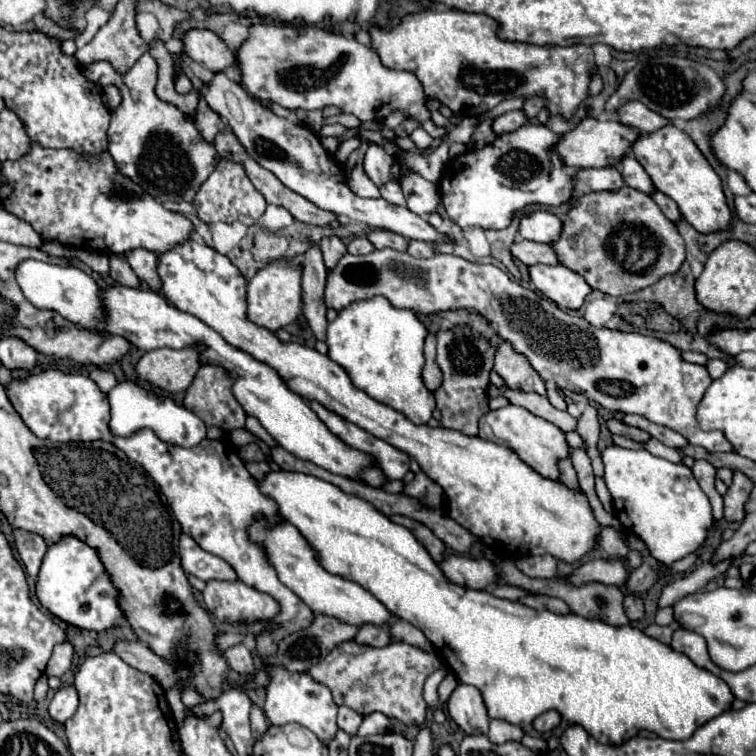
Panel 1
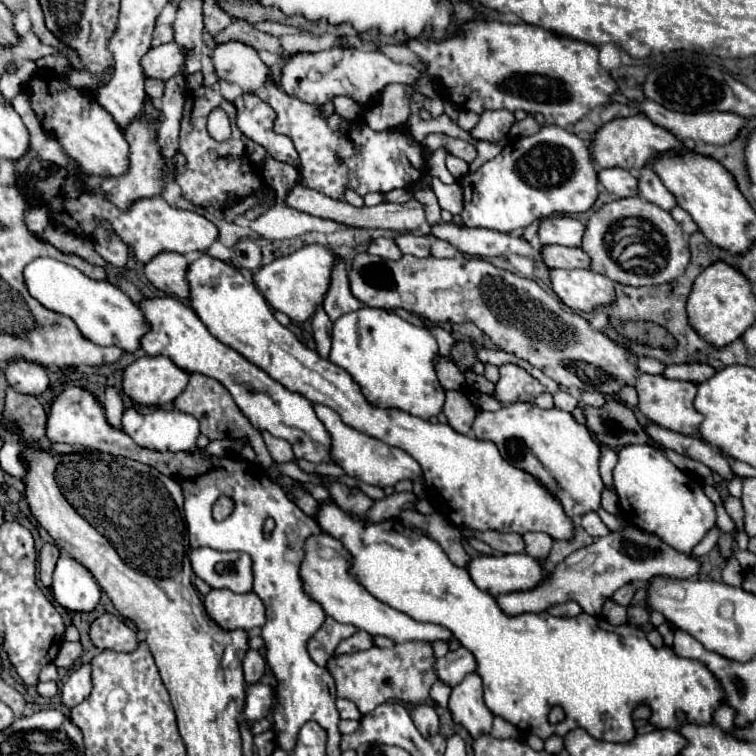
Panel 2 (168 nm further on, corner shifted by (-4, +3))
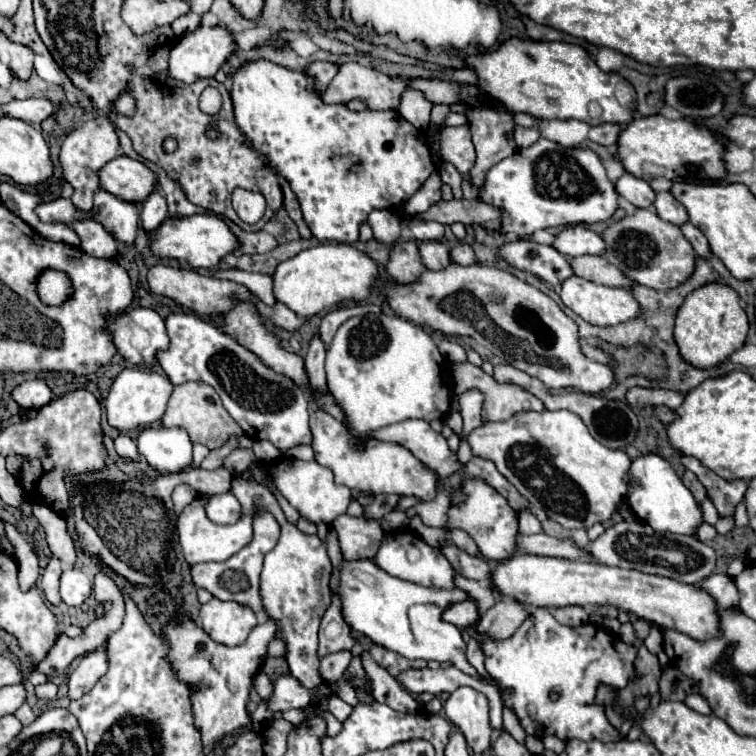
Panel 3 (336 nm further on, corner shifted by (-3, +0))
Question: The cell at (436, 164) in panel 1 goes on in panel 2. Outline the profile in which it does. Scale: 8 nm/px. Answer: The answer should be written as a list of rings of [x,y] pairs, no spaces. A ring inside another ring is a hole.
[[[436,177],[432,178],[433,192],[439,200],[439,206],[443,210],[449,210],[453,216],[459,216],[463,210],[463,190],[459,184],[451,184],[445,186],[443,182],[439,182]]]

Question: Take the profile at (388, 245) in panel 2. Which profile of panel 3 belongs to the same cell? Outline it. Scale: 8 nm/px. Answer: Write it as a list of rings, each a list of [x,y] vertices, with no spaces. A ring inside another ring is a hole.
[[[404,241],[404,243],[396,243],[390,253],[388,253],[388,261],[386,261],[386,271],[390,273],[390,277],[394,277],[400,283],[412,283],[420,277],[420,273],[426,267],[420,261],[418,255],[418,245],[414,241]]]

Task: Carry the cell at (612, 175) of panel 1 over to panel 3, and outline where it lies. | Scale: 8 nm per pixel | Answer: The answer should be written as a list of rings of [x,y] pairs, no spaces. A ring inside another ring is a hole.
[[[624,173],[616,183],[616,191],[620,197],[624,197],[626,201],[630,201],[636,207],[652,207],[654,203],[654,191],[648,185],[648,181],[638,179],[630,173]]]

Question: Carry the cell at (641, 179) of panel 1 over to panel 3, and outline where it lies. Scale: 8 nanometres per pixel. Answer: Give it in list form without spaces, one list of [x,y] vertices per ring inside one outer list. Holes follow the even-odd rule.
[[[658,191],[656,193],[654,209],[656,209],[660,219],[670,221],[674,225],[682,225],[682,223],[688,221],[688,215],[686,215],[686,209],[682,207],[682,203],[678,203],[668,191]]]

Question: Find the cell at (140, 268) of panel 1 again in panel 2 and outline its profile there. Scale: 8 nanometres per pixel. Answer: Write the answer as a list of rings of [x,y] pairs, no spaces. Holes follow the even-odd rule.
[[[161,252],[145,264],[147,280],[155,284],[157,290],[181,300],[189,298],[187,270],[189,270],[187,258],[175,252]]]

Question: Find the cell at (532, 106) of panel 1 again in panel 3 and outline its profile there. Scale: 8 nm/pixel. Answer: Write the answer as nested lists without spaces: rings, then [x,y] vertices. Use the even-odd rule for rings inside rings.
[[[516,127],[514,131],[514,143],[518,147],[530,147],[532,143],[536,143],[540,139],[540,131],[534,127]]]

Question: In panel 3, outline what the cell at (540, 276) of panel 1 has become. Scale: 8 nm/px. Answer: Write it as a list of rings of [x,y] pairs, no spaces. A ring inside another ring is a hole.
[[[576,275],[568,277],[562,283],[560,299],[562,299],[562,303],[568,309],[572,309],[584,321],[588,321],[592,325],[600,325],[600,327],[618,325],[618,323],[624,323],[624,321],[628,321],[628,319],[632,319],[632,317],[638,315],[638,301],[632,297],[632,293],[628,289],[598,285],[598,283],[592,283],[588,279],[582,279],[582,277],[576,277]]]

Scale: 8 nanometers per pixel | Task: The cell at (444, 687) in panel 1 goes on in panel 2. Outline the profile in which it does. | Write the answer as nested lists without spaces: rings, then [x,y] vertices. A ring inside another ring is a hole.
[[[435,682],[435,684],[431,686],[431,694],[429,694],[429,696],[431,696],[439,706],[447,706],[449,694],[451,694],[451,688],[449,688],[449,686],[445,686],[443,682]]]

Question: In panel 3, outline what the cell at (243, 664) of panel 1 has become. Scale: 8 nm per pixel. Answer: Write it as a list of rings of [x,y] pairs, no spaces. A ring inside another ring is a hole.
[[[260,671],[260,673],[254,677],[254,689],[256,689],[256,693],[258,693],[262,699],[266,699],[266,697],[272,695],[272,681],[266,677],[264,671]]]

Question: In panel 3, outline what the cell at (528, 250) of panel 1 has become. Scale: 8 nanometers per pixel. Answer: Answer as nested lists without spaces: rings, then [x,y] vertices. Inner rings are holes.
[[[580,255],[580,257],[568,257],[568,263],[574,271],[574,275],[600,283],[600,285],[610,285],[610,287],[622,287],[630,289],[632,281],[614,265],[610,265],[604,257],[600,255]]]

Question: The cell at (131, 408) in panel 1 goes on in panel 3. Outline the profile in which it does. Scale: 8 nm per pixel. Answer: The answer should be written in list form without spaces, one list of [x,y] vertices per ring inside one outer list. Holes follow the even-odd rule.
[[[142,427],[136,437],[140,455],[164,473],[180,473],[192,463],[192,441],[180,427]]]

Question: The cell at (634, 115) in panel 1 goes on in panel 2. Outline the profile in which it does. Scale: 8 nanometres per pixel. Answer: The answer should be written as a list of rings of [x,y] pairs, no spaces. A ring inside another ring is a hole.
[[[653,100],[637,102],[643,114],[647,114],[655,124],[667,128],[681,140],[689,142],[709,142],[709,144],[729,144],[739,136],[739,130],[747,124],[747,120],[733,112],[699,112],[699,114],[683,114],[671,112]]]

